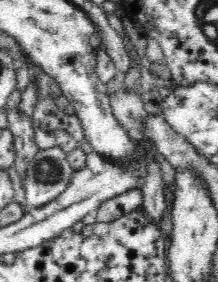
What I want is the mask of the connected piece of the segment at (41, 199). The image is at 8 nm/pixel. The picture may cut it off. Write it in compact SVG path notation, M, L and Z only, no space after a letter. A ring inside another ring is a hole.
M59 147L38 150L34 159L28 162L24 175L18 177L21 194L24 195L25 203L29 208L37 208L56 199L66 189L68 183L71 182L71 177L74 172L70 167L67 154Z

